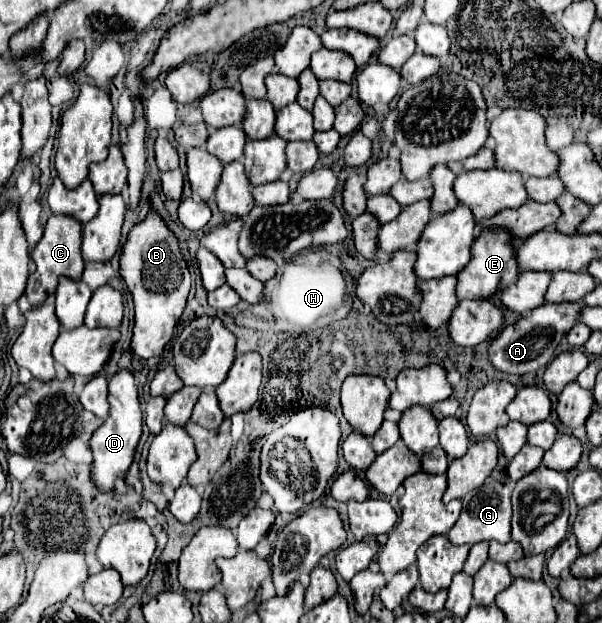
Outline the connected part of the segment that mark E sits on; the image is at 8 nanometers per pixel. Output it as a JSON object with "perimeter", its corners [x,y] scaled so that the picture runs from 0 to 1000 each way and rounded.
{"perimeter":[[[839,364],[802,368],[802,374],[789,384],[782,400],[782,422],[762,438],[759,445],[759,477],[762,480],[812,480],[832,464],[855,454],[862,445],[862,422],[859,422],[859,400],[862,384],[855,384]]]}

